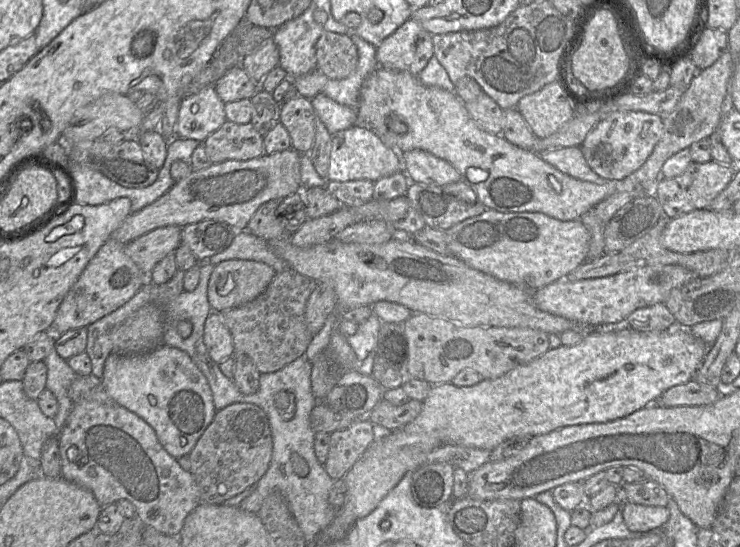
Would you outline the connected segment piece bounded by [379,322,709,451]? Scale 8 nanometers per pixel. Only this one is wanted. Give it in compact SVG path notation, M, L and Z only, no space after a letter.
M626 322L624 324L602 325L602 326L599 326L599 327L589 327L589 328L593 328L593 329L590 329L589 332L583 334L583 339L579 344L577 344L575 346L563 346L563 345L561 345L561 346L554 348L554 349L550 348L546 353L544 353L540 357L536 358L535 360L533 360L529 363L526 363L524 365L518 366L518 367L510 370L509 372L507 372L506 374L504 374L504 375L498 377L498 378L482 379L479 383L477 383L473 386L468 386L468 387L456 387L452 383L432 385L427 397L422 402L423 403L422 410L421 410L420 414L414 419L414 421L412 421L411 423L405 425L404 427L402 427L398 430L379 431L379 432L399 432L399 431L404 432L406 434L406 437L405 438L397 438L396 439L396 446L415 444L415 443L422 443L424 445L434 445L434 448L439 447L441 445L461 445L461 446L466 446L466 447L473 447L473 448L479 448L479 449L485 449L485 450L492 451L500 443L504 442L505 440L510 439L510 438L515 437L515 436L519 436L519 435L538 436L538 435L550 433L554 430L557 430L559 428L563 428L563 427L566 427L566 426L572 426L572 425L578 425L578 424L590 424L590 423L605 423L605 422L613 421L613 420L628 416L629 414L631 414L631 413L633 413L633 412L635 412L639 409L642 409L646 406L649 406L650 404L654 404L662 396L662 394L664 392L666 392L668 389L670 389L670 388L672 388L673 386L676 386L676 385L684 384L684 383L690 381L691 379L693 379L696 371L698 370L698 368L700 367L700 365L704 361L704 358L705 358L705 356L708 352L708 348L709 348L709 346L706 345L701 339L695 337L688 328L683 328L683 327L680 327L680 326L669 327L668 329L662 330L662 331L636 331L636 330L631 329L630 327L628 327L627 322Z

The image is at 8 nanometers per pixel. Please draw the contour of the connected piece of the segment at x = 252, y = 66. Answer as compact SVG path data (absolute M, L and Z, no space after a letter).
M272 38L266 39L260 47L248 54L241 67L257 83L279 64L279 50Z

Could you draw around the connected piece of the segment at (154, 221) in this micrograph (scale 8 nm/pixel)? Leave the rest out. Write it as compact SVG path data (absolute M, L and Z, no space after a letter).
M293 148L241 161L228 160L192 170L162 197L140 211L131 213L110 239L128 244L140 236L165 226L185 227L203 220L218 220L237 231L246 231L253 214L270 200L281 200L301 191L300 156Z

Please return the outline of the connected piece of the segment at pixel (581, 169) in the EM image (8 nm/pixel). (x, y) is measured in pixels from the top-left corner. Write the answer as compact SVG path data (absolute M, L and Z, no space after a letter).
M581 146L547 149L538 153L547 163L573 178L603 185L609 181L600 177L588 165Z

